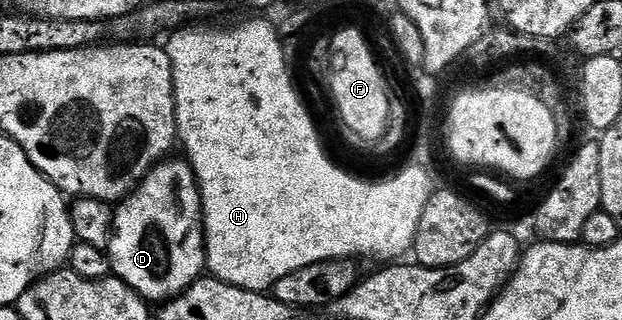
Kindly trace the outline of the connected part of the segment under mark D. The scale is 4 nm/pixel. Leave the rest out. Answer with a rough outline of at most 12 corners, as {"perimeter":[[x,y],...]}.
{"perimeter":[[163,159],[114,209],[113,276],[147,303],[207,272],[189,161]]}

